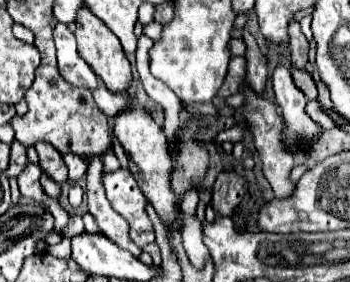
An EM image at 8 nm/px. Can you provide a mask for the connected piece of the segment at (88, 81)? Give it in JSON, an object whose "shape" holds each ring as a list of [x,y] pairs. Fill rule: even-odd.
{"shape":[[[57,24],[53,38],[57,46],[57,60],[59,60],[61,76],[73,86],[83,86],[89,90],[97,88],[99,78],[91,70],[91,66],[77,54],[73,32],[65,24]]]}

